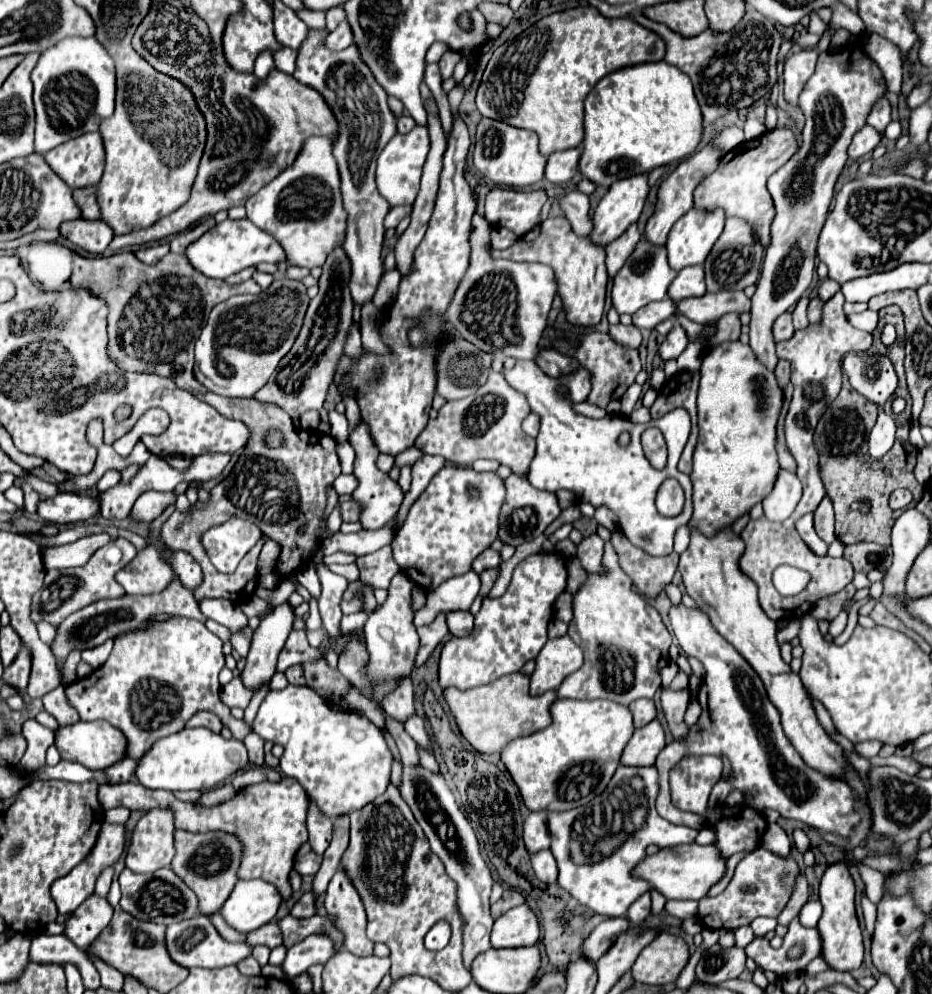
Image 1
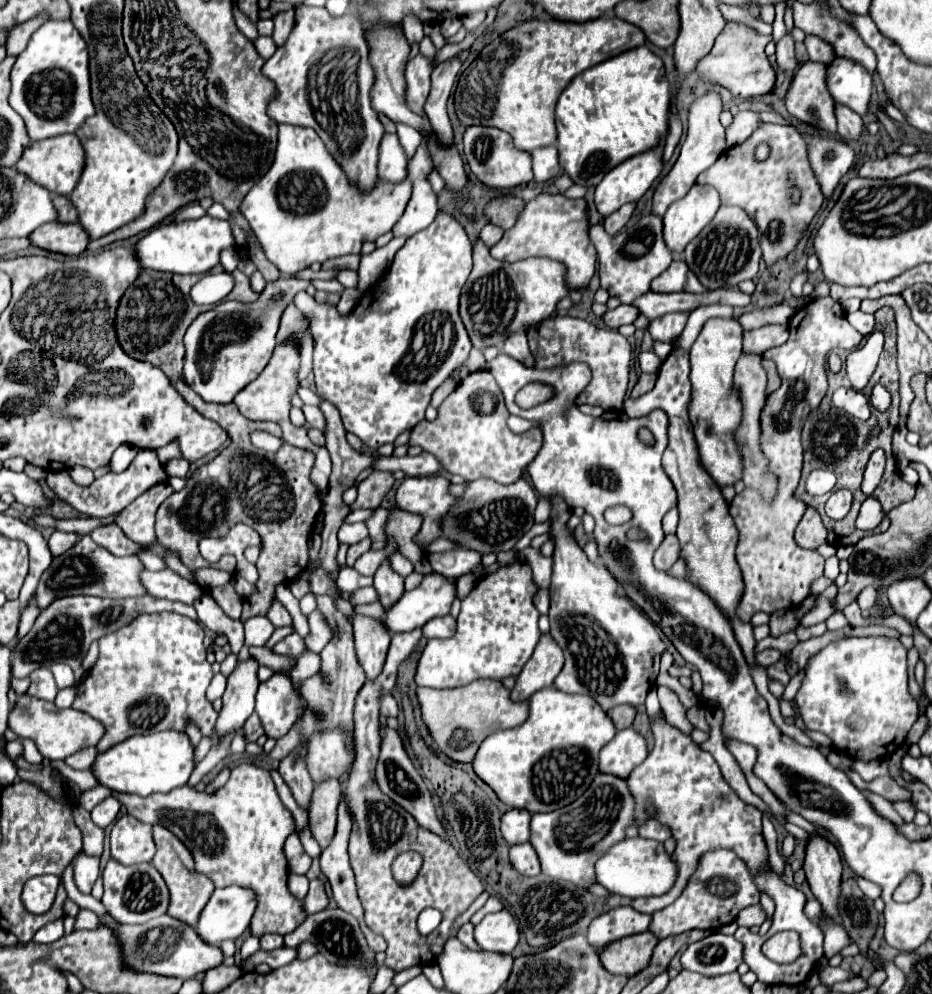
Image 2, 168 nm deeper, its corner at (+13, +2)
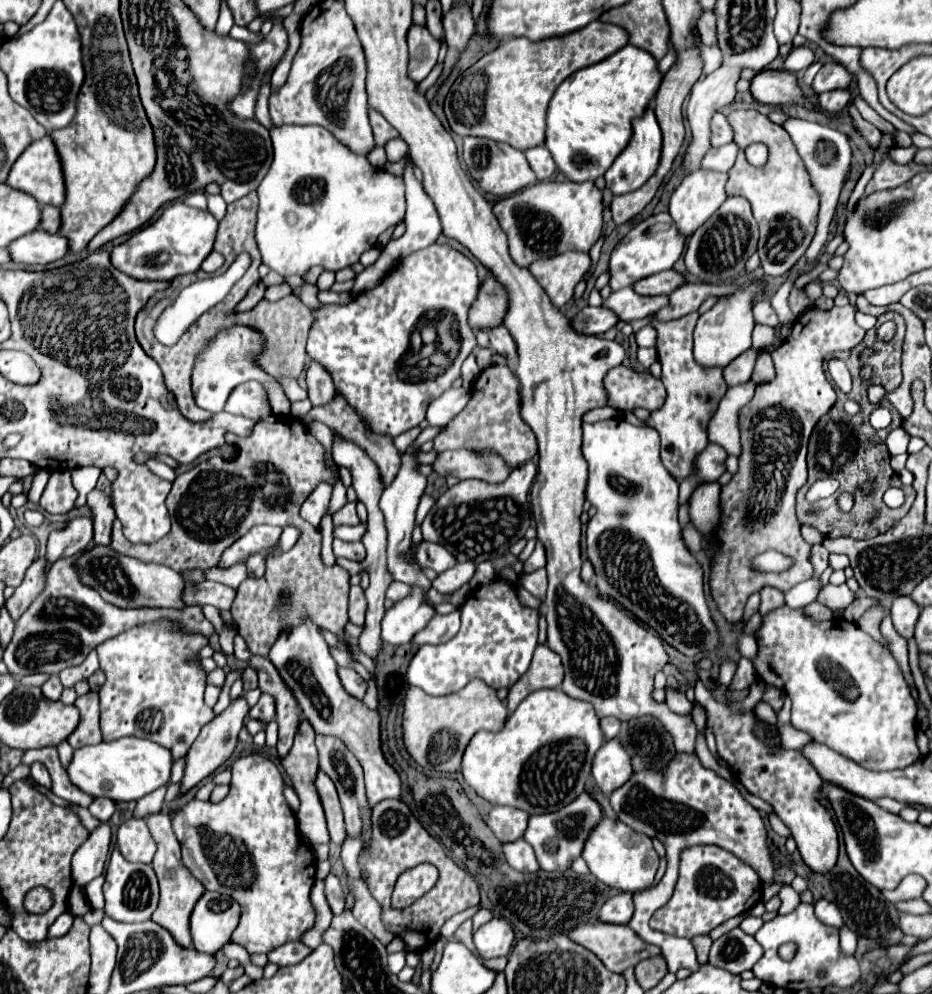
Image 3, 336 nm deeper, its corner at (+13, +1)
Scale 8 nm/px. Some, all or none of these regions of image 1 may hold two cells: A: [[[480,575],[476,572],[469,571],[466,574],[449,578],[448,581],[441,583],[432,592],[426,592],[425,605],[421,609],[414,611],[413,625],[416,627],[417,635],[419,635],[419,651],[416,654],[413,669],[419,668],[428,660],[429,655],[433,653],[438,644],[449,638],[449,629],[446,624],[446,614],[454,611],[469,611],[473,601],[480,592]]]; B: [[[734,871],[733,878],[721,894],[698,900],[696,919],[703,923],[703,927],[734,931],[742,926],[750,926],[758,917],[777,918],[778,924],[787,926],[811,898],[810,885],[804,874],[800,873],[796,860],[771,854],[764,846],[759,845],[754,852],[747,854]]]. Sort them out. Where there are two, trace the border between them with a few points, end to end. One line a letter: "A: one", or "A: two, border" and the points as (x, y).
A: two, border (445, 614), (440, 613), (432, 621), (425, 625), (420, 625), (416, 629)
B: two, border (799, 872), (794, 877), (790, 897), (777, 918)

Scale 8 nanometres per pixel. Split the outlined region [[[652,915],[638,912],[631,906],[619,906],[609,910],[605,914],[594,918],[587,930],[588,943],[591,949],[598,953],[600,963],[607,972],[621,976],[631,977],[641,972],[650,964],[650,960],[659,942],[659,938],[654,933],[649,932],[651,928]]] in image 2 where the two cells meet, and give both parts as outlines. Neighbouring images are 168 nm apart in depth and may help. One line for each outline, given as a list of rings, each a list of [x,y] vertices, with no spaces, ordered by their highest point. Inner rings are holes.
[[[619,906],[592,920],[586,933],[588,943],[597,953],[625,936],[649,931],[651,922],[652,915],[638,912],[631,906]]]
[[[646,931],[616,940],[615,943],[597,953],[600,963],[607,972],[631,977],[650,964],[658,942],[659,938],[654,933]]]

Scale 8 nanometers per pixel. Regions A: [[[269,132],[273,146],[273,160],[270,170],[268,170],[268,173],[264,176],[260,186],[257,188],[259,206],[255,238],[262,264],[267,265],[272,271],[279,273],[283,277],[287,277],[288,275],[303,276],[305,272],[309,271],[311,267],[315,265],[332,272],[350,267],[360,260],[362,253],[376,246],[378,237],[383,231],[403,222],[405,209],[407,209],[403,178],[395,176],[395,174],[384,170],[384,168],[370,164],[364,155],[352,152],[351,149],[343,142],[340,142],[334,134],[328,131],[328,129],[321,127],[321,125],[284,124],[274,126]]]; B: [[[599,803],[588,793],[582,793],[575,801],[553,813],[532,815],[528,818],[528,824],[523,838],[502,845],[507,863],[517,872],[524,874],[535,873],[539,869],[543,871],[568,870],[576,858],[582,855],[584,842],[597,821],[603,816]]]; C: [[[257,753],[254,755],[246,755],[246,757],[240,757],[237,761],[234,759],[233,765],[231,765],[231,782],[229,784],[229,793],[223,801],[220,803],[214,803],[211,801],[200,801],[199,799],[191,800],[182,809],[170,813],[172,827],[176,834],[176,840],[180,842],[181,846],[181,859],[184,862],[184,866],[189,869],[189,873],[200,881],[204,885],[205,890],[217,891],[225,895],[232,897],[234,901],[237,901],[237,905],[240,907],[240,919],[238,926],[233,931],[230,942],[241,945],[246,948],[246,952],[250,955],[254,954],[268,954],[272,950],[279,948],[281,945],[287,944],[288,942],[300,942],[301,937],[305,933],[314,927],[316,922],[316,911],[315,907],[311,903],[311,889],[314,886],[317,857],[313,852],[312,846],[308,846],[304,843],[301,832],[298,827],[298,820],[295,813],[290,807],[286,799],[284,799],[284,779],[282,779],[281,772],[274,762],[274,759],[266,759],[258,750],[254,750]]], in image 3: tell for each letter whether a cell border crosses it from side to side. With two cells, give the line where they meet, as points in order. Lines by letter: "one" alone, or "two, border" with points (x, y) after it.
A: one
B: two, border (523, 837), (533, 849), (539, 868)
C: one

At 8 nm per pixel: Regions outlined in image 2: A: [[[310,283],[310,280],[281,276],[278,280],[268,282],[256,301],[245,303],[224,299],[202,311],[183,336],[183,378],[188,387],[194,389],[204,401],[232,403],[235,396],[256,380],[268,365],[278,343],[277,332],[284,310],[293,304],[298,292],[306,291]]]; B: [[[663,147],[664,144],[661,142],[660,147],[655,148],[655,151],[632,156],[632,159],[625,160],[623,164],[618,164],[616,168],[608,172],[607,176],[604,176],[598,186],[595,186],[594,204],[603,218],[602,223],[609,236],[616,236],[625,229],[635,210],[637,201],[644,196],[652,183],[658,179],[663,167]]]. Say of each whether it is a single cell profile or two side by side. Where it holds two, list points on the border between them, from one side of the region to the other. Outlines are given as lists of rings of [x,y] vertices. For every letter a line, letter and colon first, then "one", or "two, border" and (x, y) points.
A: one
B: two, border (635, 204), (633, 202), (625, 203), (603, 219)

